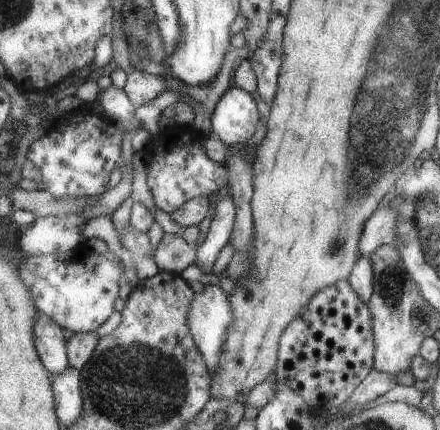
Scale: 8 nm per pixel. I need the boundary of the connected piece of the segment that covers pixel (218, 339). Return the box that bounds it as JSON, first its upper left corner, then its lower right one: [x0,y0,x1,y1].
[187,284,234,377]

